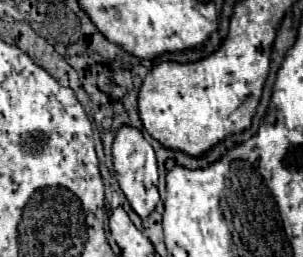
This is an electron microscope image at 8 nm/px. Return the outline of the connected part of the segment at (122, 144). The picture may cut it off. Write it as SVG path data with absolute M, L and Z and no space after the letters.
M121 126L115 142L113 142L113 166L117 172L117 182L123 194L127 196L131 208L141 216L147 218L155 206L159 204L159 190L157 190L157 160L151 144L143 138L143 134L135 128Z

